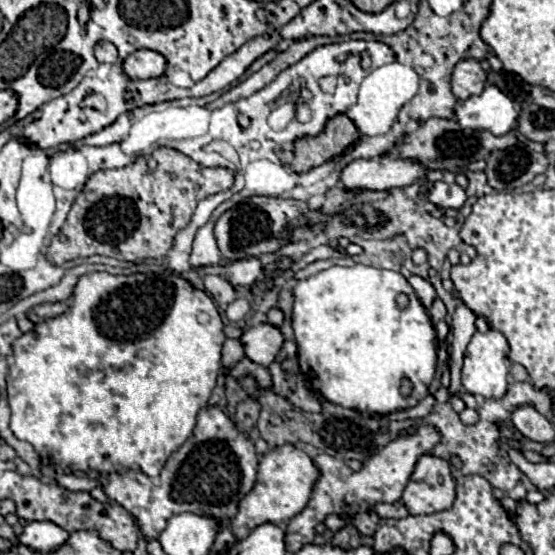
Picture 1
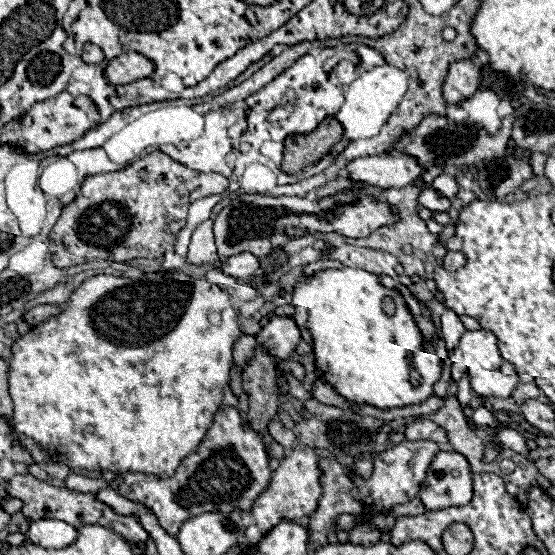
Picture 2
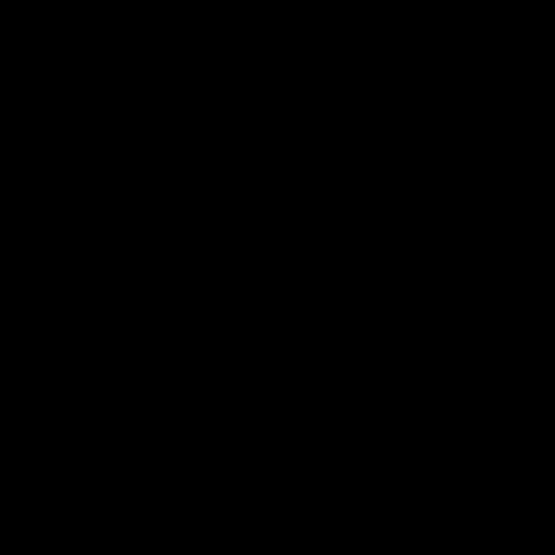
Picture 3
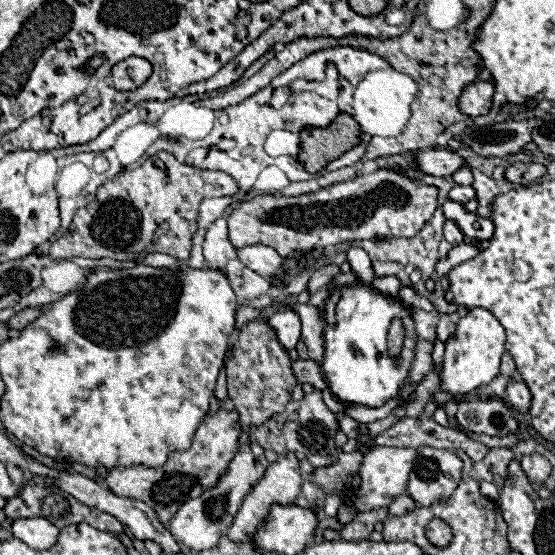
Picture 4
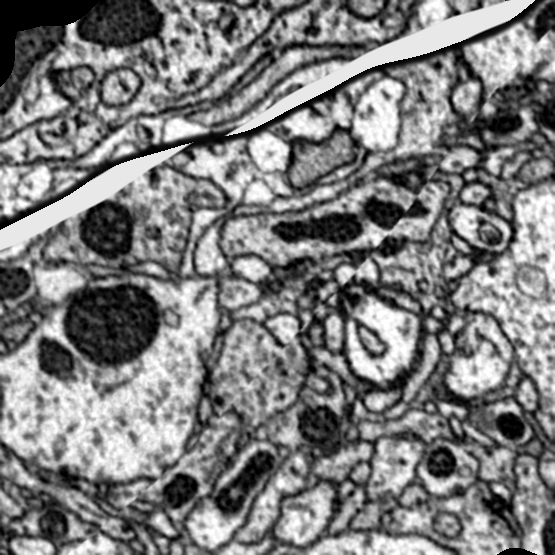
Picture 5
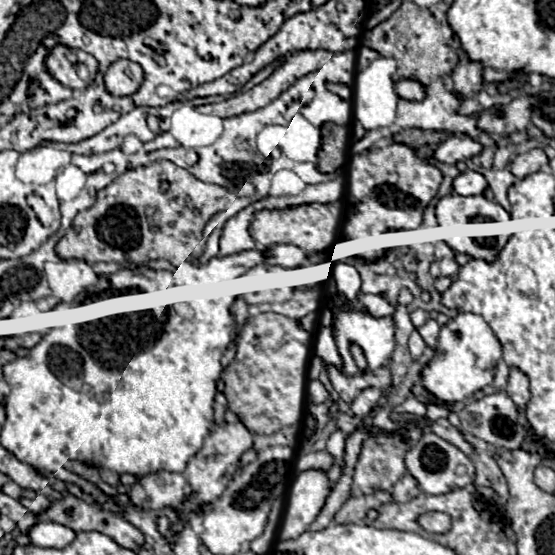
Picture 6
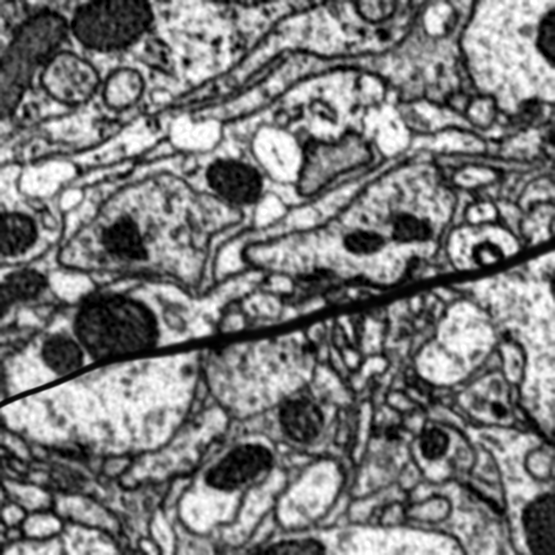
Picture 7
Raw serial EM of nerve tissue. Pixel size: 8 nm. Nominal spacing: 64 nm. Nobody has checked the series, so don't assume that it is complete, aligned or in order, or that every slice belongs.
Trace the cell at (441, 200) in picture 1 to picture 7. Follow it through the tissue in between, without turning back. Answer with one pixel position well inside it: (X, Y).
(482, 212)

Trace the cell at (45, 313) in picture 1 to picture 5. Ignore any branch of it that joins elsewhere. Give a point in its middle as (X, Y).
(20, 331)

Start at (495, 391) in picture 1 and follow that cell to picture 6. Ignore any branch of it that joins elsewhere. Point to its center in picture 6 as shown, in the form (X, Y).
(469, 350)

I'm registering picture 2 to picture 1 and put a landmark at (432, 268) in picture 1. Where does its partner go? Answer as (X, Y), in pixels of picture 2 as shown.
(417, 269)

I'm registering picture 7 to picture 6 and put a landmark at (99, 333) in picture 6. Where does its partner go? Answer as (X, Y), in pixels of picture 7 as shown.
(98, 328)

